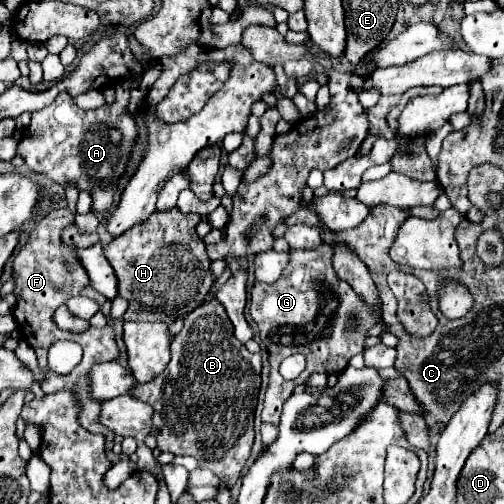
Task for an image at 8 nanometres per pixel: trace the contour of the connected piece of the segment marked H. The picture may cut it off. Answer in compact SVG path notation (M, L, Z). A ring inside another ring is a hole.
M178 208L166 212L156 210L148 220L132 226L104 246L104 256L118 276L118 294L130 302L122 316L124 320L160 320L172 324L206 300L216 276L210 272L206 244L196 234L196 224L200 220L200 214L184 214Z

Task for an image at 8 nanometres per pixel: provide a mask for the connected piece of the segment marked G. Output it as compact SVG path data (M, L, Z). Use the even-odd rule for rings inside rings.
M326 244L318 246L316 250L290 250L288 252L288 266L284 268L282 276L274 284L254 284L252 288L252 300L250 300L250 316L258 326L258 334L262 344L268 350L270 360L270 378L262 408L262 420L270 424L278 424L282 404L292 394L294 386L304 382L308 374L312 372L324 372L324 374L338 374L346 368L348 360L356 354L360 354L366 342L364 326L358 328L354 336L344 334L346 316L358 310L364 310L362 298L348 286L348 282L338 280L336 272L332 270L330 254L322 254L322 250L328 250ZM292 354L304 354L306 356L306 370L298 376L302 380L284 380L278 372L280 362L286 356Z

